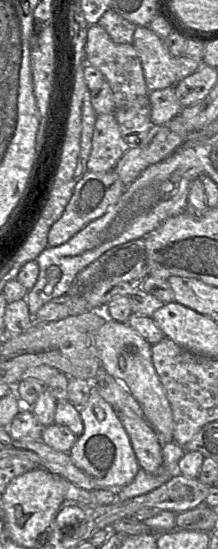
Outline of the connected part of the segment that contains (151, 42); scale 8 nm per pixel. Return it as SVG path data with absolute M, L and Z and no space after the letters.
M138 26L133 46L140 58L148 92L173 87L178 81L175 57L165 48L163 39L148 26Z

